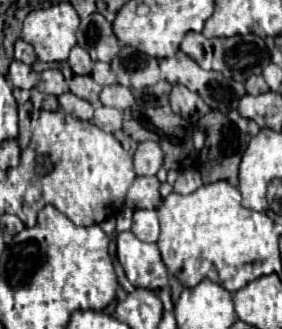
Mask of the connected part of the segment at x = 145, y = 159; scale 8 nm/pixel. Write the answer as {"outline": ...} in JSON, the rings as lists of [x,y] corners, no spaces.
{"outline":[[[142,141],[134,153],[134,171],[136,175],[156,175],[162,167],[162,149],[156,141]]]}

